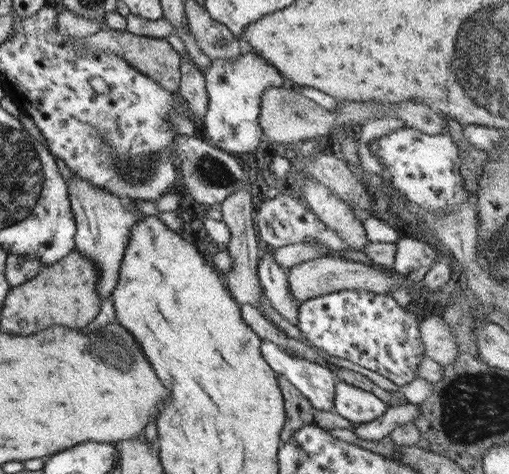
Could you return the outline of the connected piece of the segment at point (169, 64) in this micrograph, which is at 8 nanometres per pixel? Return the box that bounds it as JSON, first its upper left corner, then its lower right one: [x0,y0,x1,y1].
[74,30,180,92]

